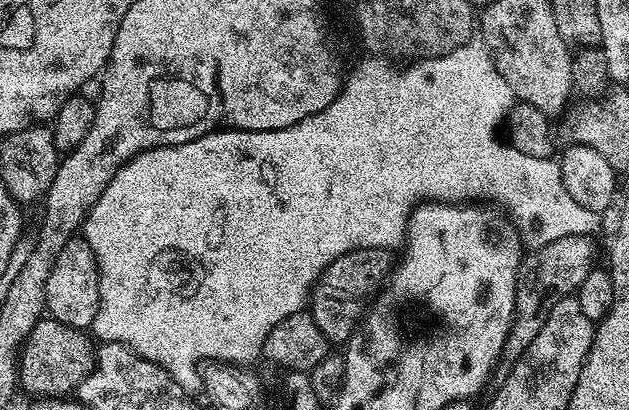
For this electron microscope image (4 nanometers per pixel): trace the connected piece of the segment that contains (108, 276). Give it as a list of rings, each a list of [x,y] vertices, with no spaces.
[[[471,41],[432,61],[414,61],[402,66],[406,68],[393,67],[390,64],[393,62],[386,57],[366,58],[370,59],[364,60],[351,75],[349,72],[345,76],[341,93],[336,97],[336,101],[332,101],[332,105],[328,105],[328,109],[320,109],[320,113],[296,125],[275,131],[209,131],[204,137],[187,143],[141,151],[139,155],[133,155],[128,162],[122,164],[118,178],[113,179],[104,189],[100,201],[96,201],[84,224],[84,237],[98,262],[100,301],[92,331],[102,343],[123,343],[140,357],[160,365],[187,393],[194,393],[194,390],[202,387],[198,363],[225,361],[230,365],[245,365],[244,363],[252,362],[257,355],[261,356],[268,333],[272,333],[272,329],[276,329],[276,325],[280,325],[284,317],[292,317],[292,313],[303,310],[309,304],[314,284],[324,273],[324,269],[332,265],[332,261],[336,261],[336,257],[361,247],[401,248],[408,239],[410,215],[419,205],[431,201],[470,205],[476,201],[473,199],[483,199],[486,203],[506,207],[507,217],[514,222],[514,227],[518,230],[517,238],[525,246],[527,243],[527,248],[530,249],[543,247],[560,237],[594,235],[593,231],[601,225],[603,216],[572,201],[568,189],[564,189],[561,162],[553,158],[528,157],[528,153],[520,153],[520,149],[511,147],[509,142],[502,140],[501,143],[498,140],[498,126],[507,122],[510,109],[516,100],[508,81],[504,81],[504,77],[496,69],[494,58],[490,56],[490,49],[485,42]]]

